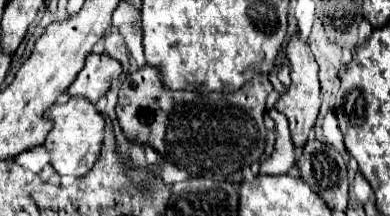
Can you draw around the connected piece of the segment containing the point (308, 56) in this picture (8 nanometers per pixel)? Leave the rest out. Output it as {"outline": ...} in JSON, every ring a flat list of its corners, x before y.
{"outline":[[300,37,290,39,290,43,288,43,288,61,290,61,292,83,290,83,286,95,282,95,276,101,276,109,280,113,284,113,288,123,290,123,292,143,296,143,296,149,302,149,304,143,310,139,310,131,312,131,312,127,316,123,318,109,320,109,320,103,322,103,320,87,318,87,318,65,314,61,314,55,310,53,310,47]]}

